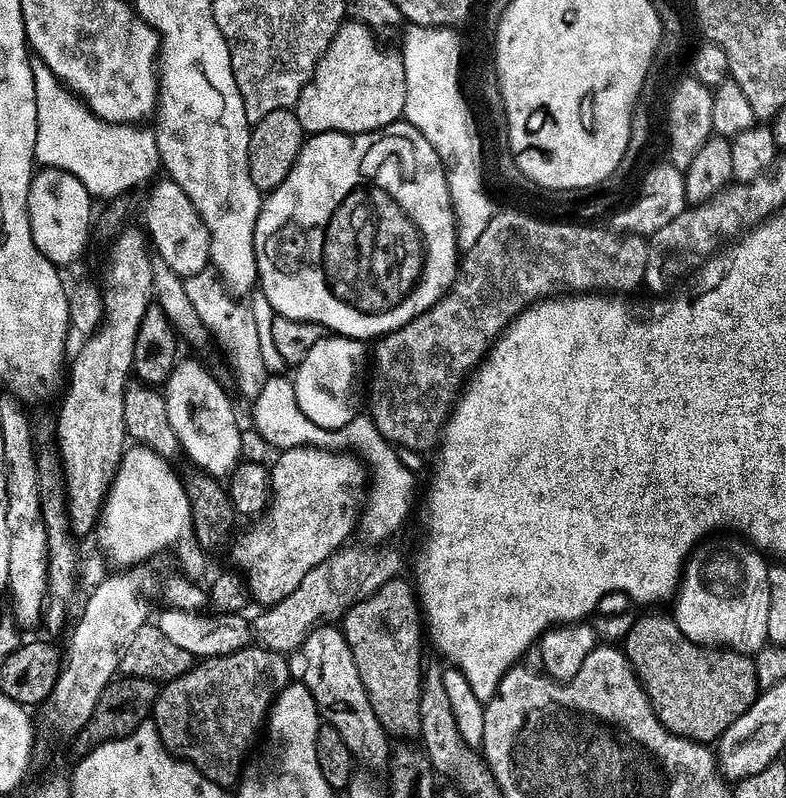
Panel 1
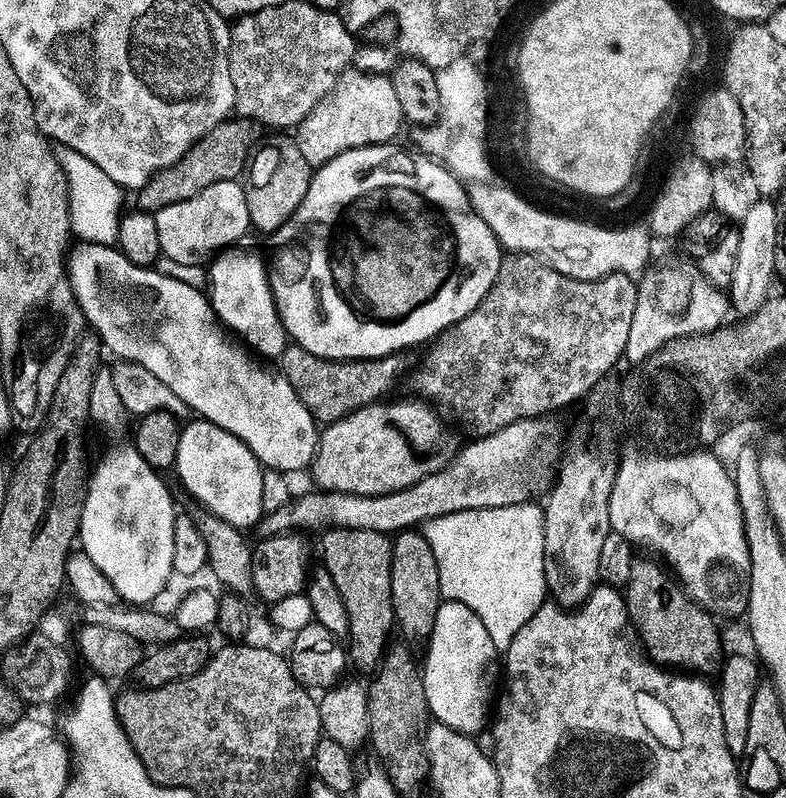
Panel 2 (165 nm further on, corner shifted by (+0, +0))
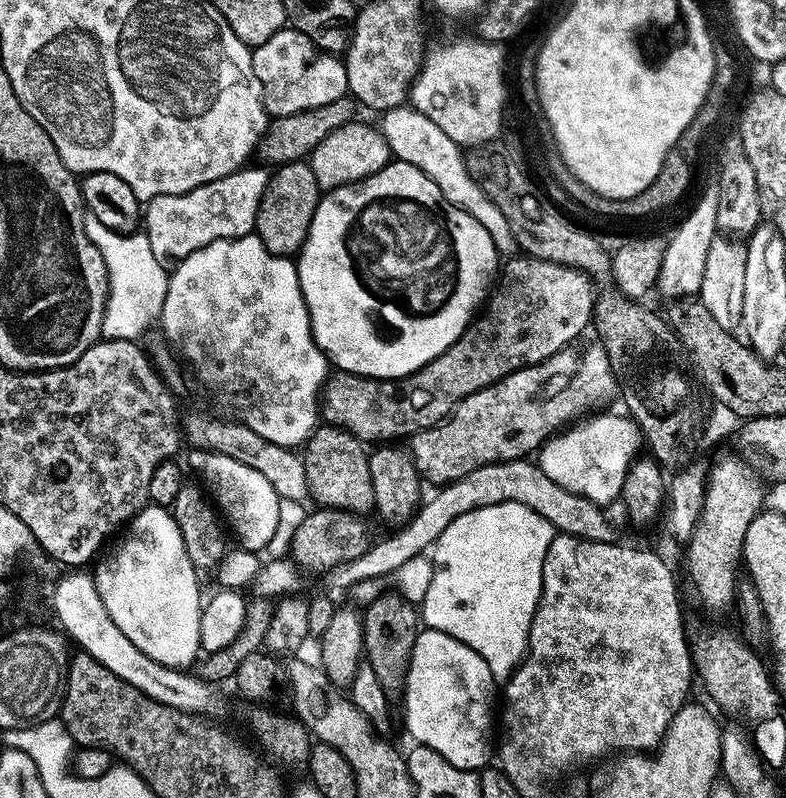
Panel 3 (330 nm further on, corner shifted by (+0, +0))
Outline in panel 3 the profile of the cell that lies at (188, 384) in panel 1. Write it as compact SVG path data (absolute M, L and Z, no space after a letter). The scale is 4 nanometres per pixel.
M196 449L190 454L188 462L191 468L202 476L205 481L202 482L206 485L219 513L226 522L228 520L238 536L241 549L257 554L265 553L268 544L278 532L281 499L274 486L262 474L234 458Z

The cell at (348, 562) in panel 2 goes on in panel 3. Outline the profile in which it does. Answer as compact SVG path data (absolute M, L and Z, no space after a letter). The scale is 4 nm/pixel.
M317 427L302 452L309 497L313 501L317 500L320 508L333 508L339 512L353 512L356 516L367 517L368 511L371 513L376 506L369 455L366 444L343 428Z

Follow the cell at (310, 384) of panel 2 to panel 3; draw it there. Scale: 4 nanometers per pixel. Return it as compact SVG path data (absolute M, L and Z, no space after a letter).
M525 254L517 255L515 258L503 265L502 275L498 280L498 287L491 293L490 299L486 304L486 311L477 319L475 322L469 324L468 329L464 332L464 336L457 344L450 346L450 350L446 350L446 354L442 354L434 362L430 362L422 370L418 370L413 376L407 376L404 380L399 381L398 388L400 388L400 394L396 397L397 388L393 383L389 381L369 380L365 377L354 375L350 372L336 372L329 377L328 383L325 385L325 390L322 394L321 403L321 417L323 421L333 428L343 428L350 434L354 434L355 437L359 438L360 441L365 444L384 444L392 442L394 438L405 438L409 439L420 432L425 432L426 429L434 428L441 421L445 420L446 417L452 413L455 408L459 406L466 398L470 398L474 394L478 394L482 390L486 390L490 386L494 386L499 380L504 379L506 376L512 376L516 372L521 372L522 369L527 368L533 364L544 364L551 356L556 356L560 352L564 351L565 348L575 345L576 339L583 334L584 331L589 330L590 325L594 320L594 313L596 311L596 297L598 292L593 285L591 277L586 275L584 272L580 272L578 269L567 268L565 265L558 265L552 261L540 261L532 259L531 256Z

